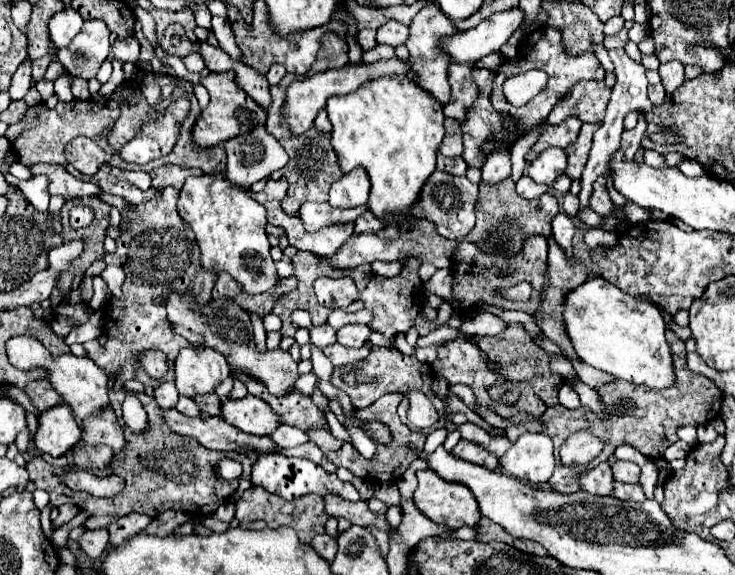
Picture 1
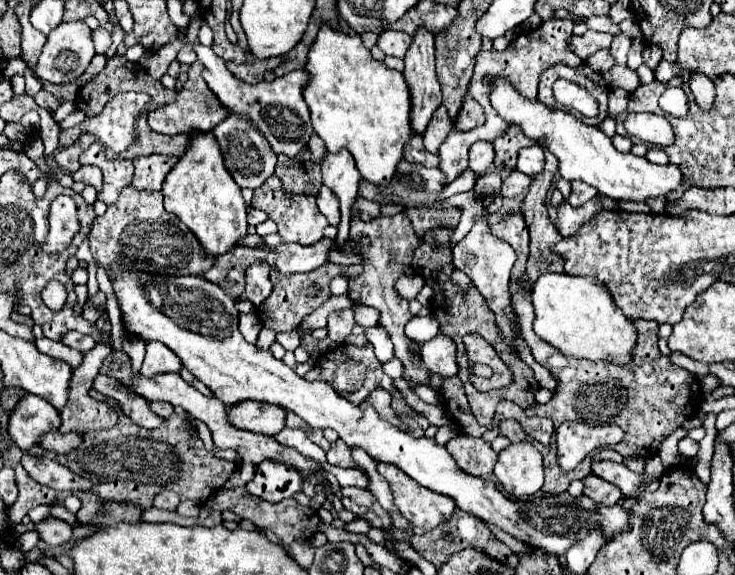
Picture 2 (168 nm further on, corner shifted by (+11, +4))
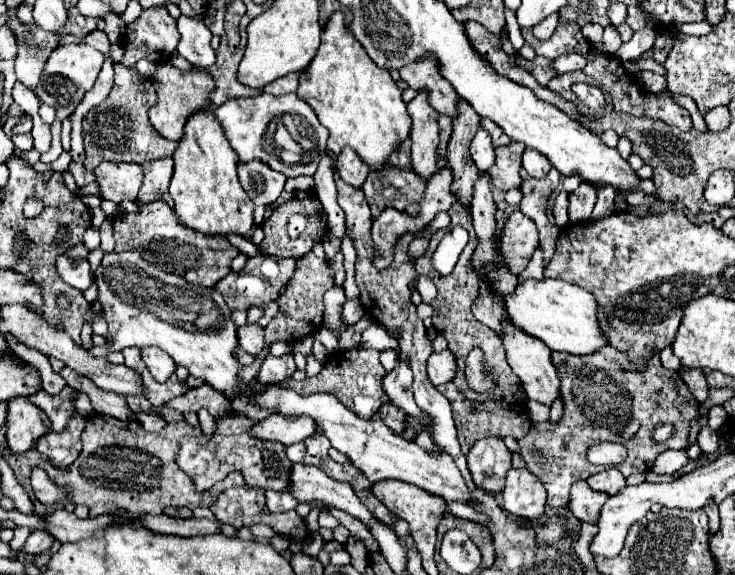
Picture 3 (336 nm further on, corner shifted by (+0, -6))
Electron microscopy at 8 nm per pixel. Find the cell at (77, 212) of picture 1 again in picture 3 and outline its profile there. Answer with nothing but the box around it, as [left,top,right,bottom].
[113,201,241,287]

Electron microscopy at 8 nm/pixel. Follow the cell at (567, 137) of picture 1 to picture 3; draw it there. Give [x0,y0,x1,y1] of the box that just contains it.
[491,143,523,191]

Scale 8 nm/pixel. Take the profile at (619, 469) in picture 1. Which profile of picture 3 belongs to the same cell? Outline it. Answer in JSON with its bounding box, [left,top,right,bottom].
[587,469,625,495]

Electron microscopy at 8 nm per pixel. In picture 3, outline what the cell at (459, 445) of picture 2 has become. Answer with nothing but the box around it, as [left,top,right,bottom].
[467,437,511,493]

